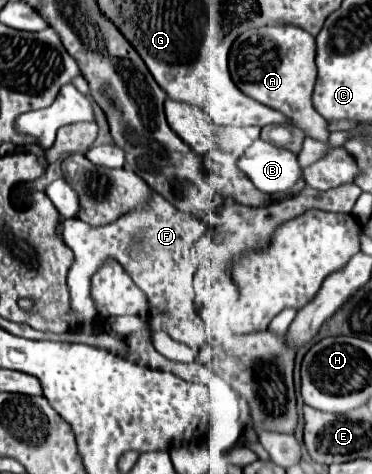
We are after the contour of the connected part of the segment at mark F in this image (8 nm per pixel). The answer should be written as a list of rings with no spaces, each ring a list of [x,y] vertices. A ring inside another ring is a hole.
[[[153,192],[153,200],[149,202],[149,208],[147,210],[141,210],[139,214],[137,212],[131,212],[131,214],[125,214],[123,218],[107,224],[107,226],[87,226],[83,220],[65,220],[63,222],[63,240],[65,244],[73,250],[75,254],[75,262],[69,270],[69,276],[67,276],[67,284],[69,284],[69,290],[71,290],[71,306],[75,308],[75,316],[79,322],[89,322],[95,316],[95,304],[93,304],[93,298],[91,298],[91,276],[105,264],[105,260],[109,258],[115,258],[123,270],[131,276],[131,280],[147,294],[149,298],[149,310],[146,315],[143,317],[145,320],[145,330],[139,332],[139,334],[131,334],[125,342],[131,350],[131,356],[125,356],[137,364],[145,364],[149,368],[159,368],[159,370],[167,370],[167,372],[173,372],[177,374],[179,378],[183,380],[189,380],[189,382],[209,382],[209,368],[199,364],[199,362],[193,362],[193,364],[177,364],[177,362],[171,362],[167,360],[165,356],[161,356],[153,344],[151,344],[151,332],[155,328],[160,328],[165,330],[168,335],[175,340],[175,342],[181,342],[193,350],[199,350],[205,346],[207,342],[207,330],[205,330],[205,322],[203,318],[199,316],[199,312],[195,310],[195,306],[191,304],[191,312],[175,312],[175,291],[169,291],[173,288],[173,278],[177,278],[177,272],[181,270],[181,264],[187,262],[187,254],[193,254],[193,244],[205,234],[207,230],[207,224],[199,218],[193,218],[193,214],[185,214],[183,210],[177,210],[173,204],[165,202],[165,198],[161,198],[159,194]]]

